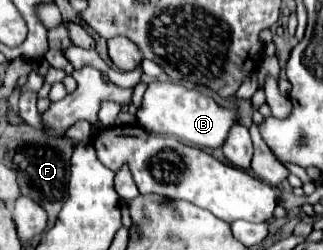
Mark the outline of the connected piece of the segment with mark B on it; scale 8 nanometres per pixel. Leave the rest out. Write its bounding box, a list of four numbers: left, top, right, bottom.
[135,80,237,148]

